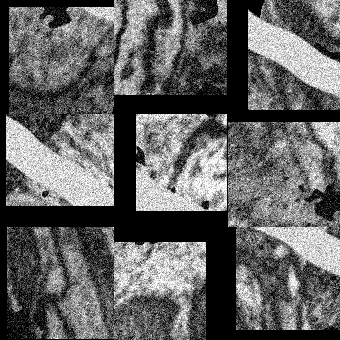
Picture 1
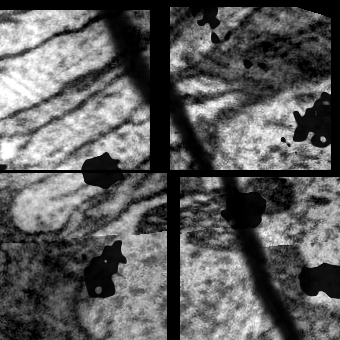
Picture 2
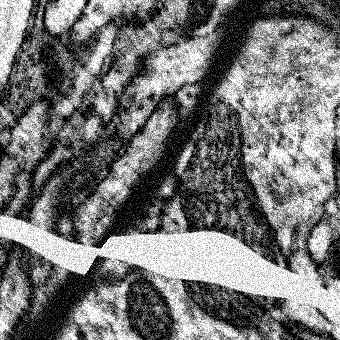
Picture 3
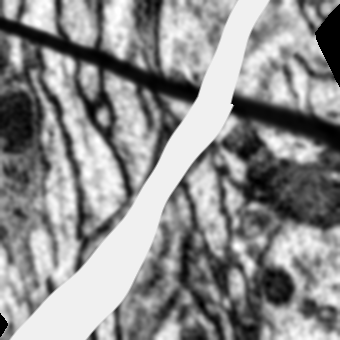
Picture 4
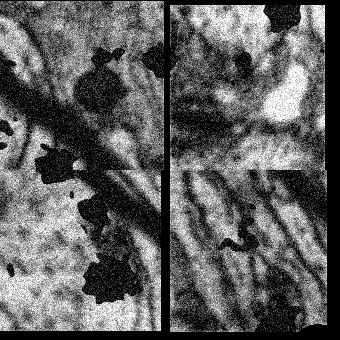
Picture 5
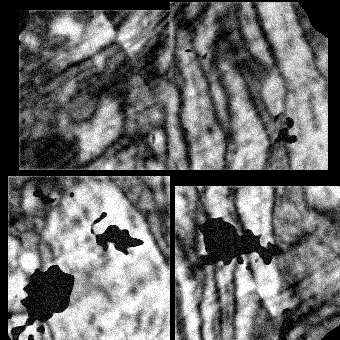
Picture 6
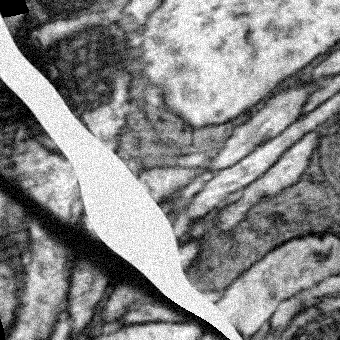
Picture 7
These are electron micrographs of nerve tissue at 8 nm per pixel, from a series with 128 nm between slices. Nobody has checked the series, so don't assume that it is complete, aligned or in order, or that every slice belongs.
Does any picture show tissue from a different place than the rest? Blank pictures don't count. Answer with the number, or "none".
none

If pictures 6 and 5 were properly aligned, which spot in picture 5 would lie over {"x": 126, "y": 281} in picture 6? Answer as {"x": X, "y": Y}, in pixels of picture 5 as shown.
{"x": 70, "y": 253}

